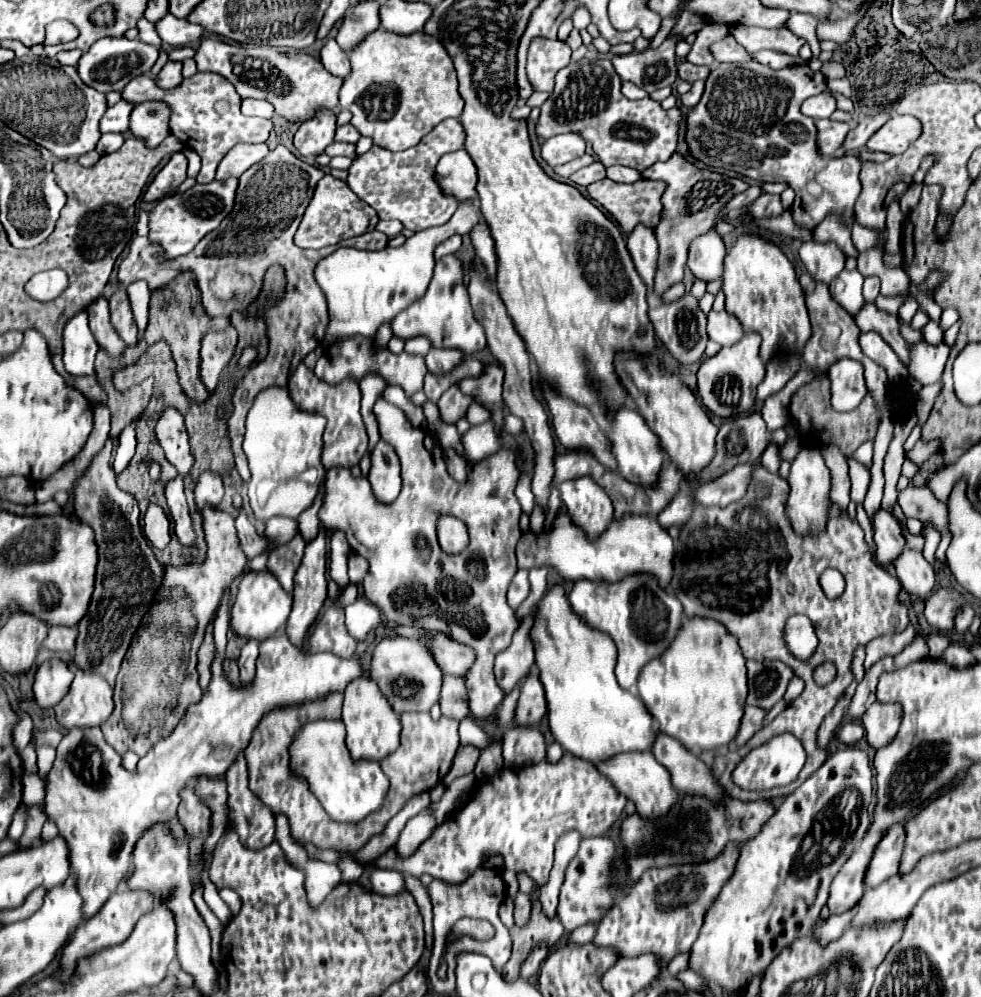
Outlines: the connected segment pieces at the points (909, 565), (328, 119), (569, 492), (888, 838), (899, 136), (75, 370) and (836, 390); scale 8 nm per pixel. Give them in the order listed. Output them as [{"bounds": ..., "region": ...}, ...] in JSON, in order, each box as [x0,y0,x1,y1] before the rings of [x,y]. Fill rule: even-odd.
[{"bounds":[893,547,935,599],"region":[[[905,547],[905,551],[901,551],[893,565],[897,571],[897,579],[901,581],[905,591],[923,599],[931,595],[935,587],[935,569],[925,561],[921,551]]]},{"bounds":[293,111,335,157],"region":[[[319,111],[311,121],[301,123],[293,137],[293,145],[303,157],[317,157],[325,151],[327,145],[333,143],[333,135],[335,135],[335,113]]]},{"bounds":[559,477,613,539],"region":[[[581,477],[565,481],[559,485],[559,491],[567,513],[589,535],[589,539],[595,539],[605,531],[613,519],[613,505],[593,479]]]},{"bounds":[865,823,905,887],"region":[[[895,823],[893,827],[889,827],[889,831],[885,831],[865,871],[865,887],[877,887],[885,879],[897,875],[903,841],[905,841],[905,829],[901,823]]]},{"bounds":[867,115,921,153],"region":[[[893,115],[867,143],[871,151],[903,153],[921,135],[921,123],[911,115]]]},{"bounds":[63,311,99,375],"region":[[[81,311],[63,329],[63,363],[71,375],[95,375],[93,363],[99,345],[87,325],[87,313]]]},{"bounds":[829,359,867,411],"region":[[[853,359],[837,361],[829,373],[831,381],[831,405],[835,411],[853,411],[863,397],[867,395],[865,379],[863,379],[863,365]]]}]

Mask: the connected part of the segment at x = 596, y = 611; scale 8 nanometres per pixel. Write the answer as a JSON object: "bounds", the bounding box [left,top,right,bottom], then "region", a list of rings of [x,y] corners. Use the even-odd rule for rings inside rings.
{"bounds":[569,575,683,689],"region":[[[625,575],[617,583],[581,579],[573,583],[569,603],[593,629],[611,635],[615,641],[619,653],[615,675],[623,689],[631,689],[637,683],[641,667],[667,649],[683,621],[681,603],[657,583],[655,575]]]}

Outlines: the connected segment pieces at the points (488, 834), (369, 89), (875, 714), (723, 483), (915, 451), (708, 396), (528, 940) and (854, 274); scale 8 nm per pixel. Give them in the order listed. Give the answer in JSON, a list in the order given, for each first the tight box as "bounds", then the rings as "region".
[{"bounds":[373,753,627,885],"region":[[[563,753],[563,757],[557,763],[535,763],[521,769],[501,769],[499,773],[491,775],[487,781],[479,785],[479,789],[473,793],[469,801],[459,805],[447,823],[435,827],[435,831],[425,839],[419,849],[409,855],[401,857],[395,847],[387,849],[383,855],[379,855],[373,865],[377,869],[395,869],[403,875],[431,875],[435,879],[441,879],[445,883],[463,883],[479,865],[481,855],[497,853],[505,861],[505,869],[509,871],[523,871],[527,873],[537,885],[545,885],[549,879],[549,871],[553,867],[553,845],[555,841],[567,833],[567,831],[579,831],[581,837],[601,837],[605,835],[611,825],[621,817],[623,807],[627,803],[627,797],[623,797],[597,769],[593,763],[585,759],[577,759],[571,753]]]},{"bounds":[339,29,463,153],"region":[[[385,29],[373,31],[373,35],[367,35],[365,43],[353,47],[351,75],[345,77],[339,89],[339,105],[351,111],[351,125],[363,137],[371,137],[377,147],[385,147],[393,153],[415,147],[435,125],[447,117],[459,117],[463,111],[463,99],[457,91],[457,75],[445,47],[423,31],[397,35]]]},{"bounds":[861,701,901,749],"region":[[[875,701],[865,715],[861,717],[861,723],[865,727],[867,741],[873,749],[885,747],[899,731],[901,725],[901,707],[897,703],[879,703]]]},{"bounds":[693,459,761,507],"region":[[[755,459],[755,463],[741,463],[717,477],[715,481],[703,483],[693,493],[693,499],[705,507],[727,507],[743,499],[757,467],[761,467],[761,459]]]},{"bounds":[907,439,939,465],"region":[[[919,439],[917,445],[907,453],[907,459],[913,461],[915,465],[921,465],[931,453],[937,453],[937,445],[939,445],[937,441],[935,441],[935,443],[925,443],[925,441]]]},{"bounds":[697,333,765,419],"region":[[[745,333],[743,339],[731,347],[723,347],[715,357],[701,363],[697,371],[697,389],[703,405],[717,417],[729,419],[733,415],[749,413],[755,405],[755,389],[765,377],[765,363],[759,357],[761,337],[757,333]]]},{"bounds":[503,891,563,981],"region":[[[533,891],[531,897],[531,919],[523,927],[511,927],[511,941],[513,941],[513,953],[507,965],[503,967],[503,977],[507,981],[515,981],[519,977],[519,967],[527,959],[531,947],[539,941],[549,941],[549,945],[555,945],[555,941],[563,935],[561,921],[557,917],[547,917],[543,909],[539,909],[539,891]]]},{"bounds":[829,269,865,315],"region":[[[857,269],[841,271],[835,277],[835,281],[829,285],[833,299],[837,299],[837,303],[841,303],[841,307],[845,307],[845,311],[849,311],[849,315],[857,315],[857,311],[861,311],[861,307],[865,307],[861,289],[863,289],[863,275]]]}]

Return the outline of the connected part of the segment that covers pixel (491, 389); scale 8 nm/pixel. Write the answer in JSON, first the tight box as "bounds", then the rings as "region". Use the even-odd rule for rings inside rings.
{"bounds":[457,363,503,425],"region":[[[499,363],[487,365],[479,379],[461,379],[457,387],[465,391],[465,395],[473,395],[475,401],[483,403],[493,411],[495,425],[503,423],[503,397],[501,397],[501,383],[503,383],[503,367]]]}

